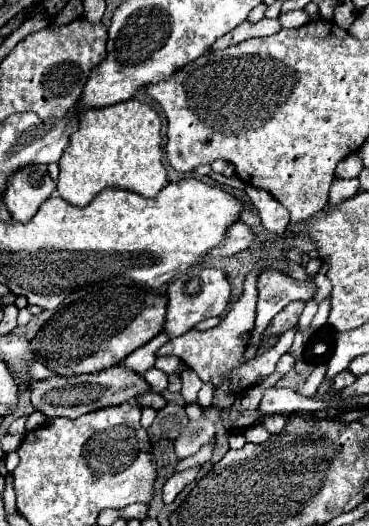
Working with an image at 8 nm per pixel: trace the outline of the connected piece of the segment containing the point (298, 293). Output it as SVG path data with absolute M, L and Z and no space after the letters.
M265 269L257 277L257 321L253 333L251 333L250 344L248 344L243 359L254 357L260 347L261 335L265 327L271 323L271 319L291 301L311 301L317 287L315 283L297 281L277 269Z

